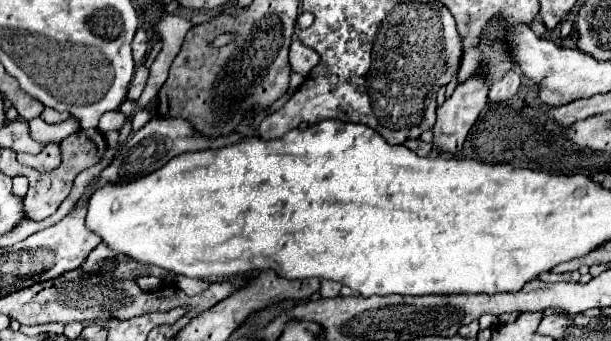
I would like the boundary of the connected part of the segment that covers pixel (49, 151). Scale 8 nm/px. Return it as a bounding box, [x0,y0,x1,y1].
[17,142,61,172]

